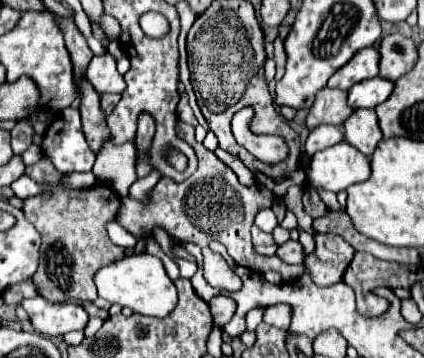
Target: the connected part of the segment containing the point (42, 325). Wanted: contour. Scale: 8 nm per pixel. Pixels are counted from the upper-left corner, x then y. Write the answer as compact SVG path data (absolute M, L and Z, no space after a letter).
M42 296L20 302L28 312L36 332L44 336L64 336L72 330L84 330L88 312L76 304L50 304Z

